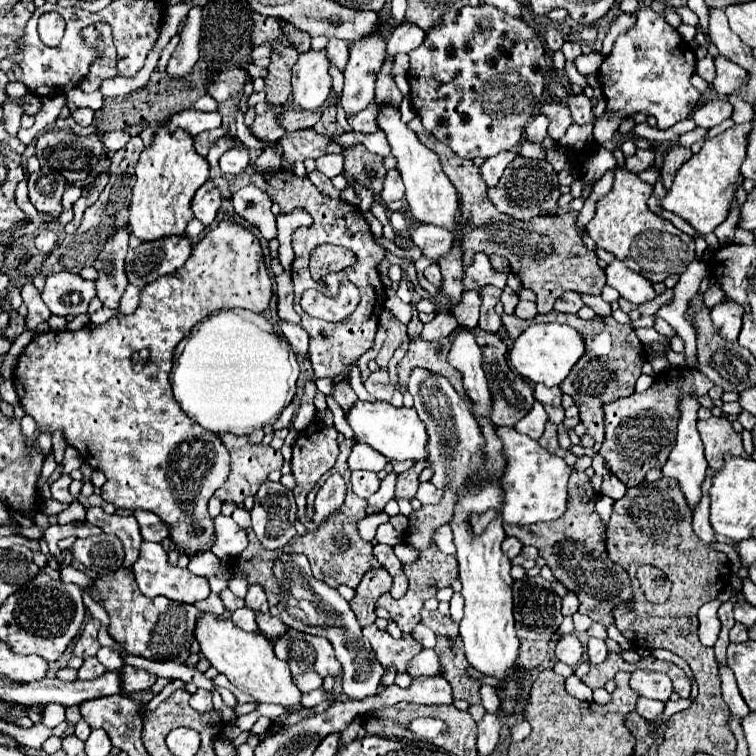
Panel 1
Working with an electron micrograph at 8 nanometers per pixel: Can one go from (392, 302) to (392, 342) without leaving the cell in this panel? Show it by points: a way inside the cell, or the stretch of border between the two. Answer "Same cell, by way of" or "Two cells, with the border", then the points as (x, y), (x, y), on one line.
Two cells, with the border (383, 307), (390, 310), (394, 318), (397, 318), (403, 325), (407, 326)

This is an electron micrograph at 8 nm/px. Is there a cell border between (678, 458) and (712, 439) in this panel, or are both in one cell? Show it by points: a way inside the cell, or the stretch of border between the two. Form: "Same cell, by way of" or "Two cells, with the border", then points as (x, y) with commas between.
Two cells, with the border (698, 420), (696, 424), (696, 430), (699, 430), (700, 438), (702, 439), (704, 445), (704, 454), (705, 459), (708, 463), (709, 471)

